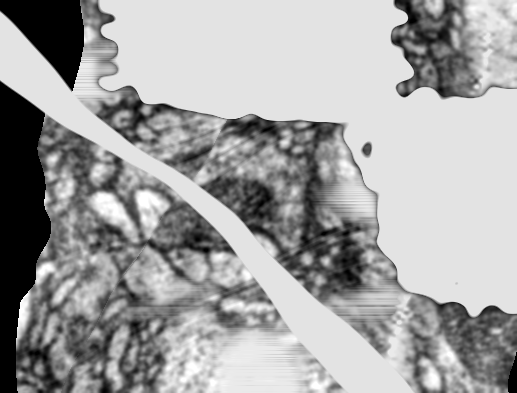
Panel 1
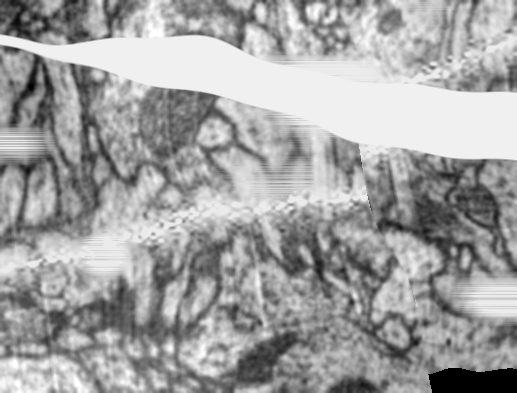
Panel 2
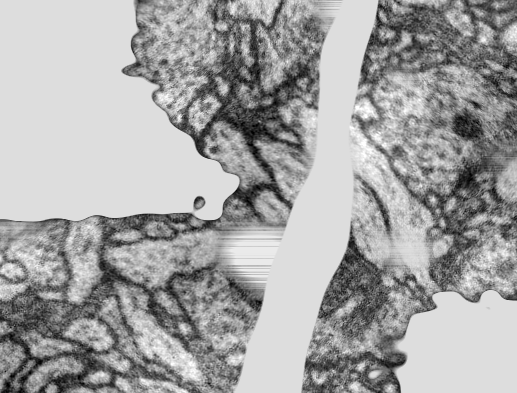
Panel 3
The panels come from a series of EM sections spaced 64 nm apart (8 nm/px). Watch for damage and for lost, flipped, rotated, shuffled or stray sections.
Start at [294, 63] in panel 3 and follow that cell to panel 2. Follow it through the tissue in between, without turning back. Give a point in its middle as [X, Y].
[410, 196]

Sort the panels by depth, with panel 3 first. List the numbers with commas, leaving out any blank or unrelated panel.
3, 2, 1

